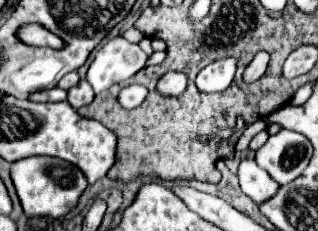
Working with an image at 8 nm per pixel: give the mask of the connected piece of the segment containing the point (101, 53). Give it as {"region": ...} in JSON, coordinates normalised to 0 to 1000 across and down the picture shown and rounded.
{"region":[[[365,156],[365,173],[340,173],[333,199],[302,225],[270,312],[270,346],[296,398],[314,407],[321,390],[340,390],[346,372],[421,329],[440,294],[453,294],[459,251],[465,242],[434,190],[409,190],[390,165]]]}

